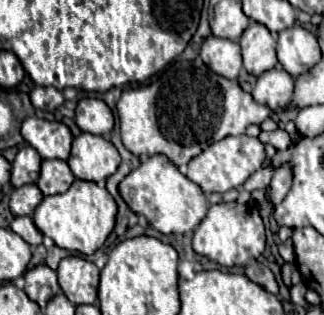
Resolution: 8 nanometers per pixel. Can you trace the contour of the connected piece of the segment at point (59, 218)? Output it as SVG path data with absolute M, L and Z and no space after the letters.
M75 180L67 192L45 196L33 214L33 222L45 236L53 238L59 248L79 254L93 254L111 234L115 226L115 216L117 202L107 192L107 188L101 188L95 182Z

